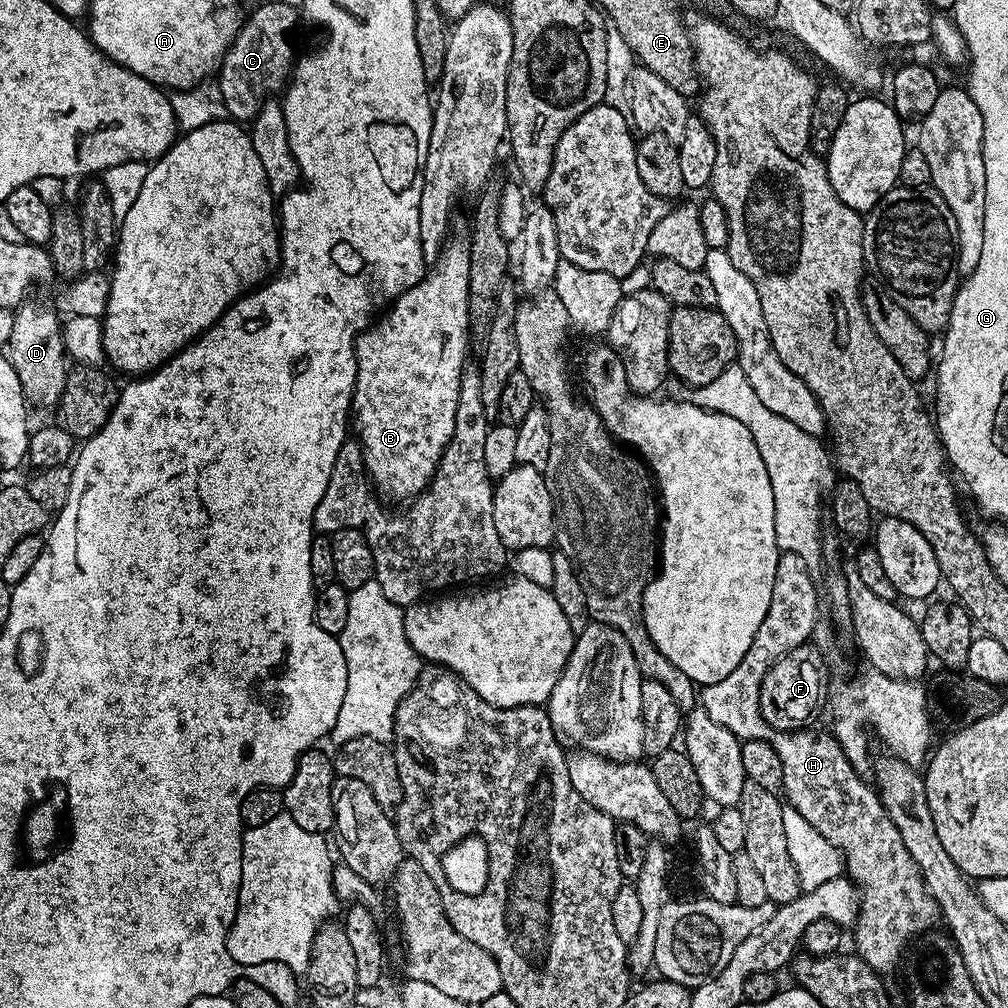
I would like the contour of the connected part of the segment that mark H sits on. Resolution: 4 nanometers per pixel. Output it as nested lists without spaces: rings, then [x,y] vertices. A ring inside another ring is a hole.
[[[783,553],[778,562],[778,568],[774,574],[774,594],[770,594],[770,610],[766,610],[766,618],[762,618],[762,626],[758,626],[758,634],[754,634],[754,642],[750,642],[750,650],[747,651],[746,658],[742,658],[742,662],[738,662],[738,666],[734,666],[734,670],[730,670],[730,674],[726,674],[726,678],[722,678],[722,682],[714,682],[713,684],[703,685],[702,691],[698,696],[699,707],[706,710],[706,714],[710,714],[710,718],[714,718],[714,722],[718,722],[718,726],[726,726],[726,730],[730,730],[730,734],[734,734],[743,742],[745,740],[769,740],[774,746],[774,750],[778,750],[778,758],[782,758],[782,770],[784,771],[784,786],[782,789],[783,795],[788,795],[787,803],[794,809],[798,810],[798,814],[802,814],[802,818],[806,818],[806,822],[810,822],[810,826],[814,826],[814,830],[818,830],[818,834],[822,834],[822,838],[826,838],[826,842],[830,842],[830,846],[834,846],[840,851],[844,858],[844,867],[847,875],[850,877],[853,884],[856,885],[860,893],[860,913],[856,916],[854,931],[856,931],[856,948],[864,961],[866,961],[877,974],[885,974],[884,972],[892,972],[901,967],[902,961],[905,959],[906,953],[910,945],[915,941],[916,937],[923,936],[925,932],[931,932],[937,927],[938,921],[941,919],[940,907],[936,904],[936,900],[928,893],[928,887],[924,885],[922,874],[918,870],[918,866],[914,862],[914,858],[910,856],[910,850],[906,850],[905,843],[902,842],[902,834],[898,834],[898,826],[894,826],[894,822],[890,818],[890,814],[884,809],[884,803],[880,800],[879,791],[871,783],[868,784],[859,776],[857,765],[851,764],[847,754],[844,752],[840,741],[835,735],[824,732],[812,732],[813,730],[801,730],[799,732],[777,732],[774,731],[762,718],[762,710],[760,709],[760,691],[762,690],[762,678],[766,678],[766,674],[770,670],[770,666],[774,666],[774,662],[778,662],[778,658],[782,658],[790,650],[794,650],[800,644],[809,643],[812,632],[812,627],[816,624],[816,610],[818,604],[818,584],[814,581],[813,573],[808,571],[808,568],[802,562],[802,558],[798,554]]]

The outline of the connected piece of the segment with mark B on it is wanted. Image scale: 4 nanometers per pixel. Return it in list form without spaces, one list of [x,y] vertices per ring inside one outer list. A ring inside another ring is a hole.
[[[441,248],[440,253],[444,256],[444,264],[440,264],[440,272],[429,271],[423,278],[417,279],[410,290],[406,290],[399,298],[392,301],[387,311],[356,337],[356,384],[352,387],[350,412],[354,417],[354,432],[357,432],[355,435],[358,437],[361,450],[364,451],[364,469],[368,471],[368,478],[372,481],[373,489],[384,498],[387,496],[408,496],[407,498],[419,496],[432,480],[436,468],[440,465],[444,447],[452,441],[454,434],[456,411],[460,405],[460,378],[466,372],[464,358],[468,354],[468,340],[470,341],[468,326],[470,260],[464,260],[464,256],[456,256],[456,260],[448,260],[448,252],[443,248]]]

